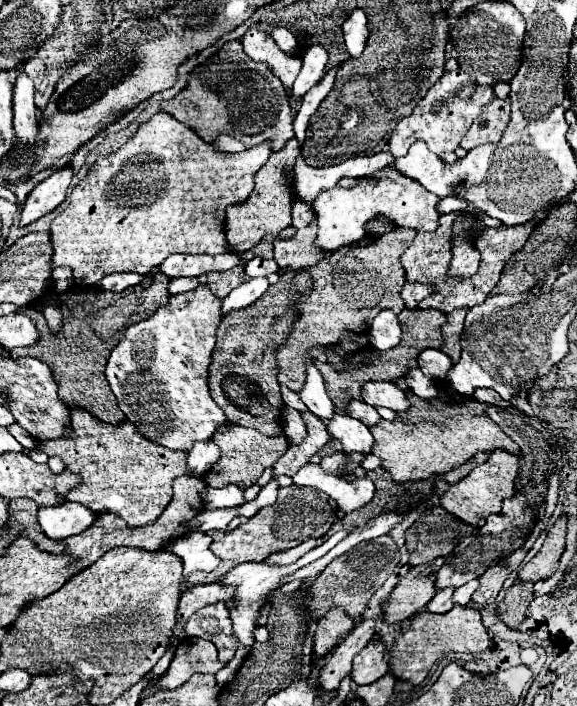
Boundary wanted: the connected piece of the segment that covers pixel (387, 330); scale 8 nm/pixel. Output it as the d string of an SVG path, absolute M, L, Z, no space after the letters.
M382 311L380 315L374 317L370 327L370 343L376 349L384 351L394 347L396 343L400 343L400 335L402 335L402 329L400 329L398 317L392 311Z

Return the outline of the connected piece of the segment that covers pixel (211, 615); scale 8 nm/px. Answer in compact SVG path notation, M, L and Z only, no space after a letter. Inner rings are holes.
M222 601L198 609L188 619L184 631L192 637L202 637L202 639L212 641L218 649L218 659L222 661L222 665L232 661L236 653L236 641L232 635L232 623L230 623L228 609Z

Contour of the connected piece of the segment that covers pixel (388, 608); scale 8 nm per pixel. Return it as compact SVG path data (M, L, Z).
M436 557L434 561L428 561L424 565L410 567L410 571L394 587L390 601L382 605L384 621L398 623L424 609L426 603L436 595L434 583L436 583L436 573L440 571L442 565L444 557Z

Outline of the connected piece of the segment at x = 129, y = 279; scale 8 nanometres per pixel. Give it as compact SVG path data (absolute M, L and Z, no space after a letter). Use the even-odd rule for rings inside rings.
M116 273L116 275L108 275L104 277L98 285L102 285L102 289L110 289L110 291L120 291L126 287L132 287L136 283L140 283L144 277L136 275L136 273Z

